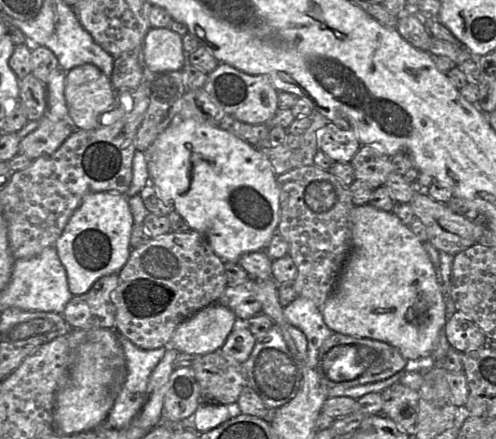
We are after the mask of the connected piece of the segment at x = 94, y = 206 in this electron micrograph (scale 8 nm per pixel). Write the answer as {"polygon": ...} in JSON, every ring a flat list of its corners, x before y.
{"polygon":[[94,192,82,199,54,245,73,296,88,292,98,279,117,274,123,268,132,250,130,236,133,226,125,194]]}

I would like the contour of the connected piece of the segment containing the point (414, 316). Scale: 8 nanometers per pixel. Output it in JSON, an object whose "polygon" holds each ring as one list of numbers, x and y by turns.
{"polygon":[[371,204,354,206,350,212,351,227,351,248,343,269,338,277,335,288,322,307,322,315,326,325,336,333,355,336,359,338,369,338,385,342,399,350,401,355,407,360,419,360,429,357,437,343,438,336,447,322,445,302,439,284,439,271,431,261,426,251,423,241,418,238,408,225,404,224,394,213,380,210]]}

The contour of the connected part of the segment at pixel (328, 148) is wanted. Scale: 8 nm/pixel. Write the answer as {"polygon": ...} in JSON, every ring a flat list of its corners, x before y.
{"polygon":[[328,122,319,134,319,150,334,162,351,162,361,143,354,132]]}

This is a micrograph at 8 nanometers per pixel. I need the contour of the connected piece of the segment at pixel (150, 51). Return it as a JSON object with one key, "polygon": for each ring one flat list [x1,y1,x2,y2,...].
{"polygon":[[150,28,142,52,145,68,149,72,182,70,187,62,182,36,170,28]]}

